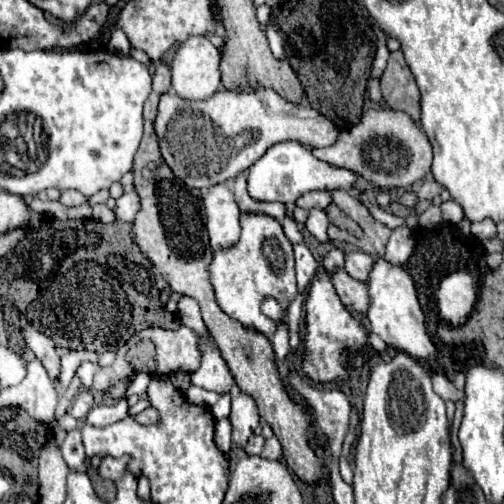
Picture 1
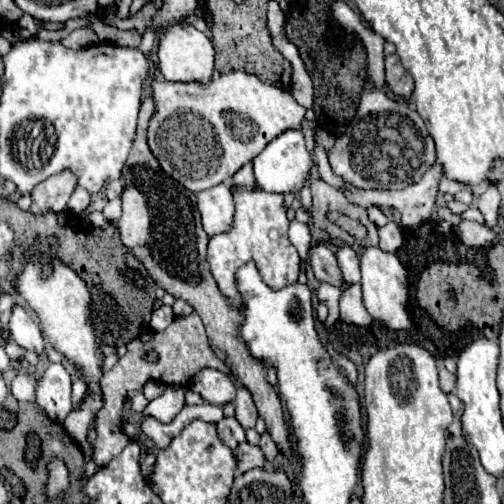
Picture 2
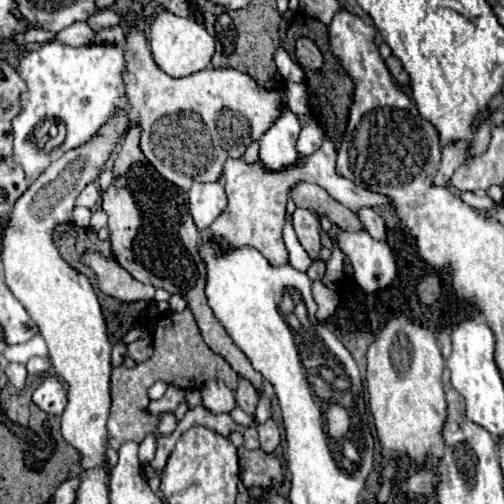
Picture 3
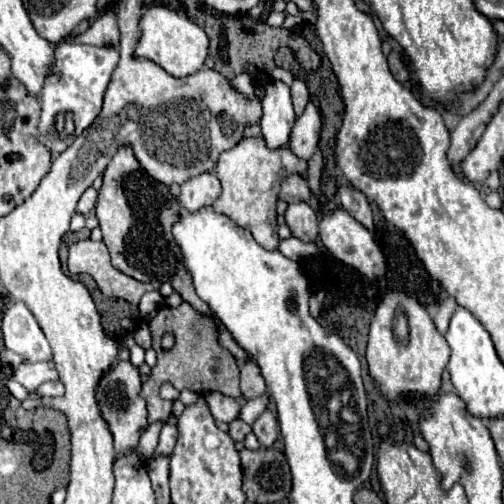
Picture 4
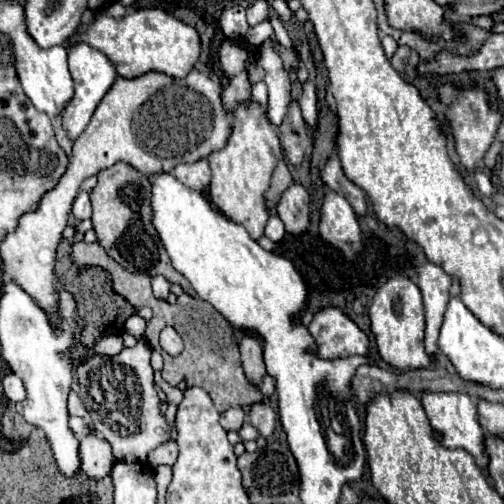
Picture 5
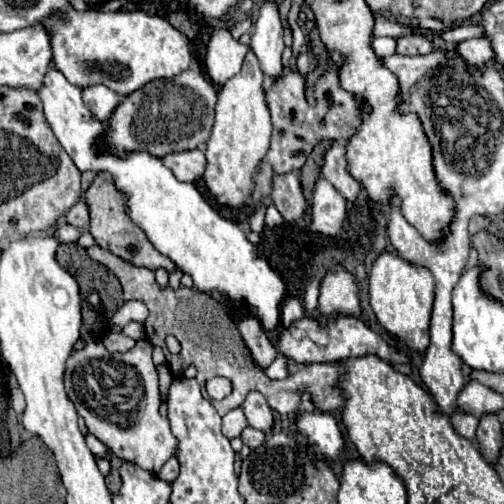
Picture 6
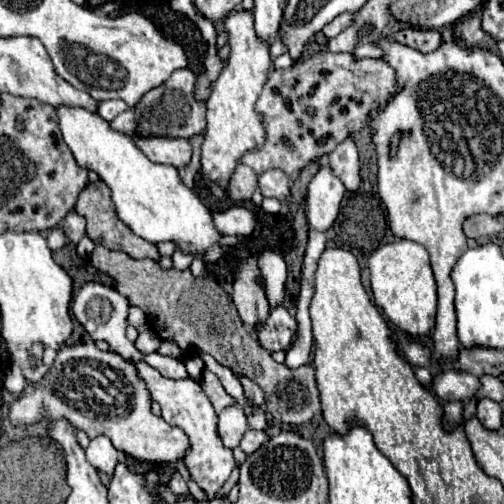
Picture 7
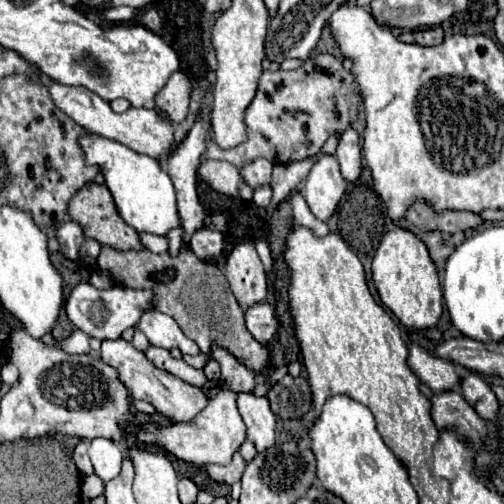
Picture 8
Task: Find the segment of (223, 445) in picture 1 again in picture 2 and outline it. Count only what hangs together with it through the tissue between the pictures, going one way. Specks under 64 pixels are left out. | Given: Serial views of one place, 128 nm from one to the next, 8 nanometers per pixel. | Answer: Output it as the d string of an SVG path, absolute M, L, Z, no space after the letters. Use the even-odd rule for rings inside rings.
M224 418L216 424L218 428L218 434L220 434L220 440L230 446L232 450L244 442L244 428L240 426L240 422L236 418Z

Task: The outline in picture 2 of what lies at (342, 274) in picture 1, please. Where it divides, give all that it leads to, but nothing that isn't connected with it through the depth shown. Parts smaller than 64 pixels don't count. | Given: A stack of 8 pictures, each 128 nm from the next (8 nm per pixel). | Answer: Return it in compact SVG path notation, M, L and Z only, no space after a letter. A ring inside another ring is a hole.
M324 244L310 246L308 262L310 262L310 268L312 268L316 280L334 284L334 286L338 286L338 288L348 288L348 286L342 282L342 274L340 274L340 268L338 268L338 264L336 264L334 252L332 252L330 248L326 248Z

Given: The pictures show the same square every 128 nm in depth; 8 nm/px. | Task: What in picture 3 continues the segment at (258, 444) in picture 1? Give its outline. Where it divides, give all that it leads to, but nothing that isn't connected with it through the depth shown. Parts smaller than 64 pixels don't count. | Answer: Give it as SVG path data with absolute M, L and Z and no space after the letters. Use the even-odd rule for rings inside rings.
M238 448L240 458L240 478L246 488L264 488L264 490L276 490L284 482L284 470L282 464L264 450L248 450Z

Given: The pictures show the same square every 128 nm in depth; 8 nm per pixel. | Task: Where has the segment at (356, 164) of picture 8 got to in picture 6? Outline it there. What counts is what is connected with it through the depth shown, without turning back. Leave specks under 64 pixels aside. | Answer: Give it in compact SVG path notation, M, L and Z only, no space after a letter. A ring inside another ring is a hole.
M332 144L332 148L326 152L326 158L324 158L322 176L326 180L330 180L348 202L356 200L356 196L360 192L360 182L356 178L352 178L348 172L346 144Z

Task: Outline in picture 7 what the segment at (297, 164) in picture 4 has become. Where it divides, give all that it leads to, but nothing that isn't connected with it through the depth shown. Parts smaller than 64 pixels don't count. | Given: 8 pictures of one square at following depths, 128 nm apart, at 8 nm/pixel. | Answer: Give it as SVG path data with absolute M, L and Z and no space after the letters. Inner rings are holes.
M252 10L228 14L224 18L224 32L228 34L230 54L218 80L214 82L212 96L206 102L208 130L202 144L202 174L220 186L228 184L230 174L240 164L240 156L248 150L260 148L264 142L264 124L262 118L254 112L254 104L270 70L268 44L256 36Z

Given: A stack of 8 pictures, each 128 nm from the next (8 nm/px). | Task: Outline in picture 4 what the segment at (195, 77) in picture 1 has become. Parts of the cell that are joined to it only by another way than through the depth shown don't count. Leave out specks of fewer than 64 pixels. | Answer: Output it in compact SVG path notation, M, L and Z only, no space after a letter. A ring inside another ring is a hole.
M152 6L140 18L140 40L136 44L134 56L156 62L172 76L190 76L204 66L206 54L208 54L208 36L198 24L190 22L186 16L166 6Z

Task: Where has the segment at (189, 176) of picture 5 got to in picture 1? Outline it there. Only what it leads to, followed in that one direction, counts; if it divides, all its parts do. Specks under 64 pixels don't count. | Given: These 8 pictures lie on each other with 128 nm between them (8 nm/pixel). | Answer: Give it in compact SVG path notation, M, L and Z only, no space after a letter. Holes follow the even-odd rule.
M226 184L212 186L203 198L205 228L212 248L228 248L240 238L240 210Z

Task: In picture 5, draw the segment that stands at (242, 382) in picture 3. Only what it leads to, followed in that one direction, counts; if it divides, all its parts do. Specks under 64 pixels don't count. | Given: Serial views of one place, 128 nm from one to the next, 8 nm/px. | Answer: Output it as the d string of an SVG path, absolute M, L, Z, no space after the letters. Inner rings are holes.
M242 336L240 338L240 354L242 354L242 366L246 372L246 378L250 380L250 384L260 386L260 382L266 374L262 342L256 336Z

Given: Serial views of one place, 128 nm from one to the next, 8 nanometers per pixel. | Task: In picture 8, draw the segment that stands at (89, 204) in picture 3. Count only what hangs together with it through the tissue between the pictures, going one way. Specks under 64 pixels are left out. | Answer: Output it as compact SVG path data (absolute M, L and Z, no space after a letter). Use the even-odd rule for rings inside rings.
M68 220L56 230L56 240L60 244L60 252L68 260L78 260L80 258L80 246L84 244L84 232L78 222Z

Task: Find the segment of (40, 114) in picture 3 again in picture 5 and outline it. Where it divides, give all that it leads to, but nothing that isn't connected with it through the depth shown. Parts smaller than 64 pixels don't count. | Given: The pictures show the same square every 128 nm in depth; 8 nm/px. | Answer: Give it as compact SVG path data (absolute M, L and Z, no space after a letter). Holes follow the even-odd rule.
M76 44L74 48L68 48L68 66L70 66L70 74L74 78L76 94L74 94L74 100L62 112L62 122L64 122L64 128L68 130L70 138L76 140L80 136L80 132L88 126L88 122L90 122L96 106L100 104L100 100L112 88L112 84L116 80L116 70L102 52L92 50L86 44Z

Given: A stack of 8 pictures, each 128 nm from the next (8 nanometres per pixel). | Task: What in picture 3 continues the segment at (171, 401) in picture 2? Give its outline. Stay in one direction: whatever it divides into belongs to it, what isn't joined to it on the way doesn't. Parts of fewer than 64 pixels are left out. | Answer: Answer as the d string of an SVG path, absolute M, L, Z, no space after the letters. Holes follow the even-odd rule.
M164 412L164 414L160 416L158 434L162 434L162 436L168 436L168 434L172 434L174 430L176 430L176 418L174 418L174 414L172 414L172 412Z

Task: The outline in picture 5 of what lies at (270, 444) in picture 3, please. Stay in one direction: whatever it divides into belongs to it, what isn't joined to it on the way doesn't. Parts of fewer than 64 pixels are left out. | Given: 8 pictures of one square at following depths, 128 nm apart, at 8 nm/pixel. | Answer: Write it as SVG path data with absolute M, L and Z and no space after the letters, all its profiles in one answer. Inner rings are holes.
M256 402L248 408L246 420L264 436L272 436L274 426L276 426L276 412L272 410L272 406L268 402Z

